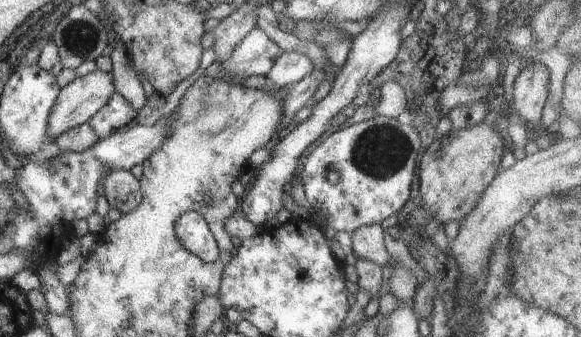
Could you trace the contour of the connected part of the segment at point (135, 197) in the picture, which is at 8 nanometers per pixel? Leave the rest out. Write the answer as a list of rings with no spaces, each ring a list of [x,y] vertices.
[[[113,170],[102,178],[102,183],[111,209],[118,209],[122,215],[132,212],[143,199],[140,181],[130,170]]]

